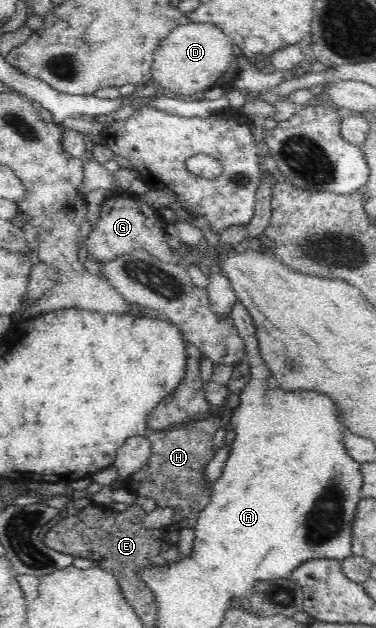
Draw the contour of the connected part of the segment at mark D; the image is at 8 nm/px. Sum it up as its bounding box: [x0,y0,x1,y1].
[153,22,237,95]

